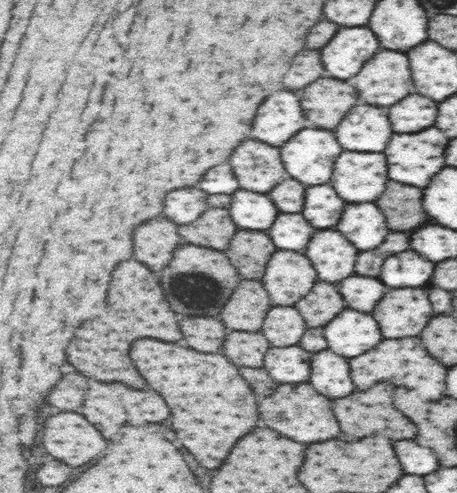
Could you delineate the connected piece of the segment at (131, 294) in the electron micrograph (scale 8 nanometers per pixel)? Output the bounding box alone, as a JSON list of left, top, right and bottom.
[69,260,183,390]

